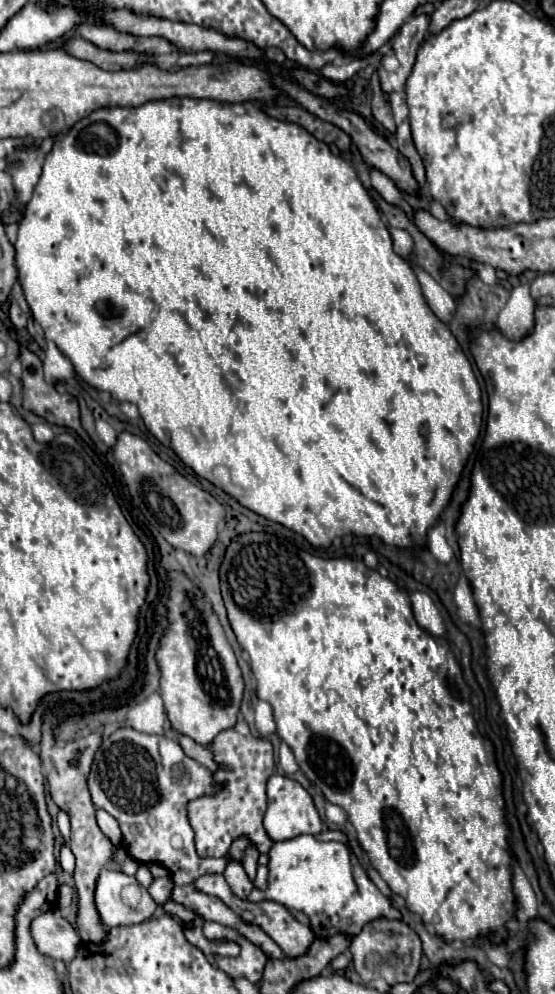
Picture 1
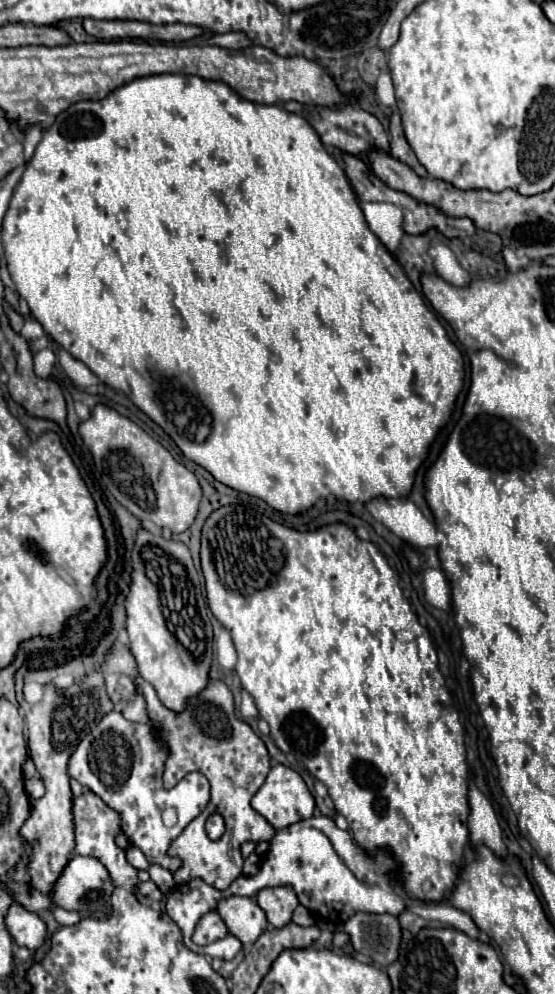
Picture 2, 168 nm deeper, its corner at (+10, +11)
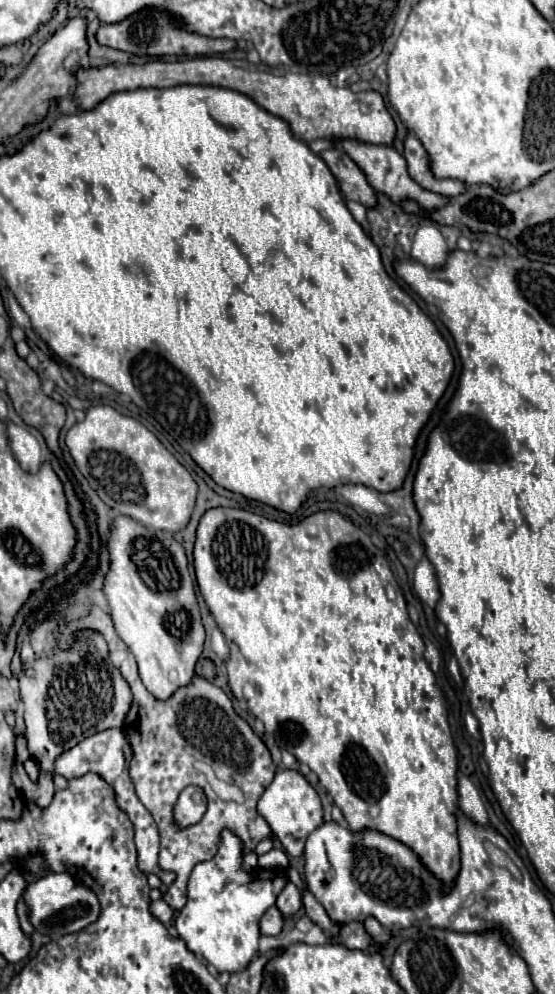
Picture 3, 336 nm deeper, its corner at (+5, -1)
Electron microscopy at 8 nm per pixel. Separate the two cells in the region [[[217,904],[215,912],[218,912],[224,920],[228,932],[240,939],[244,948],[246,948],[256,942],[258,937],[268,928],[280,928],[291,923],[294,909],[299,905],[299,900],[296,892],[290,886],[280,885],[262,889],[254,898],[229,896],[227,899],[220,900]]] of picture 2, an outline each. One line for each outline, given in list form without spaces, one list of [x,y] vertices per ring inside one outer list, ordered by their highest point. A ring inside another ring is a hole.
[[[287,885],[262,889],[254,898],[266,912],[270,927],[273,928],[284,927],[291,923],[294,909],[299,905],[296,892]]]
[[[229,896],[217,904],[215,912],[220,914],[228,932],[240,939],[244,948],[256,942],[270,928],[266,912],[255,898]]]

